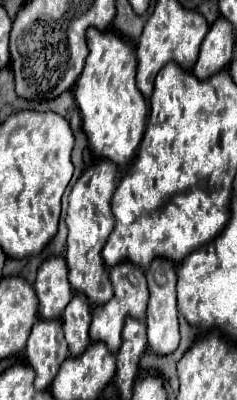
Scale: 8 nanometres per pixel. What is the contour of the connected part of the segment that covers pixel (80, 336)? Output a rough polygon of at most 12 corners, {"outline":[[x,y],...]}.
{"outline":[[74,294],[64,310],[72,356],[90,344],[90,302]]}

